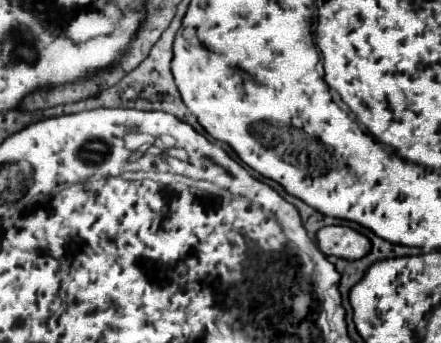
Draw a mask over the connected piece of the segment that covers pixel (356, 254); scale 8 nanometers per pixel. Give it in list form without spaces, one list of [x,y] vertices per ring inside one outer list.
[[[324,226],[316,238],[326,256],[358,260],[370,252],[370,240],[348,226]]]

